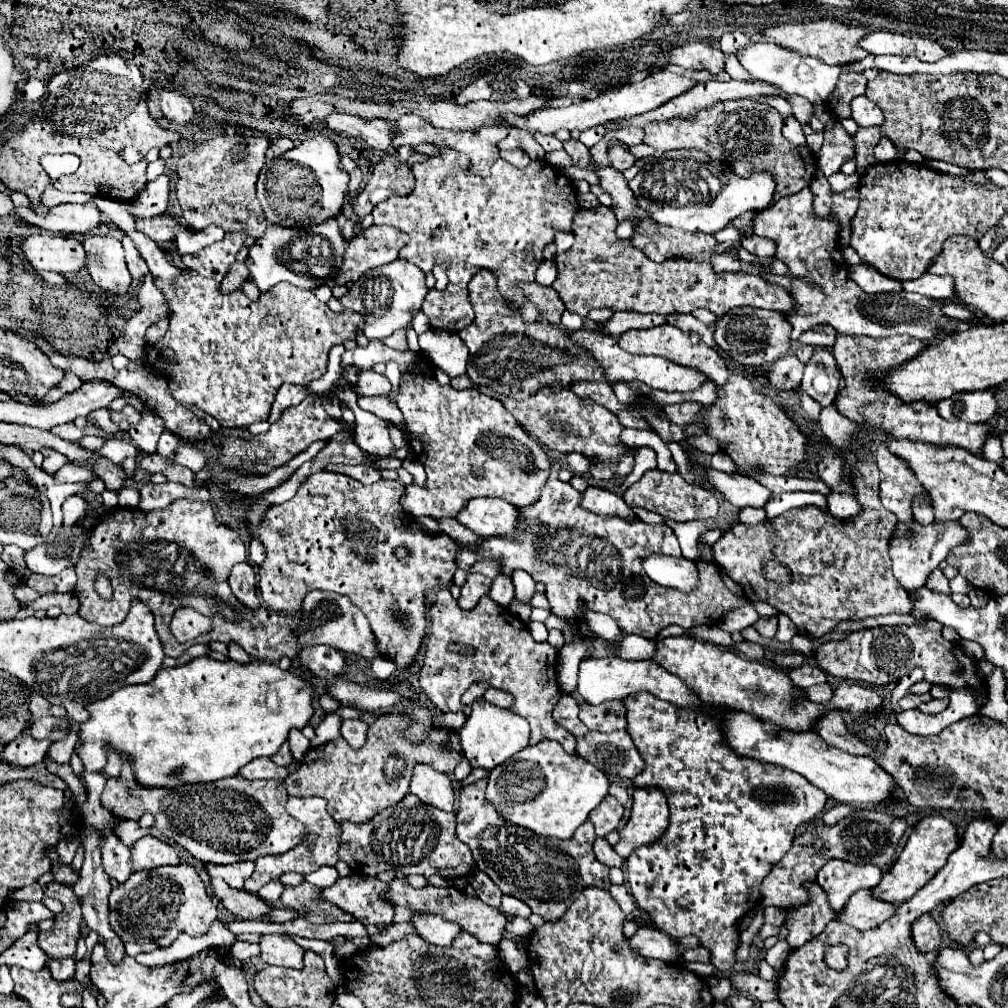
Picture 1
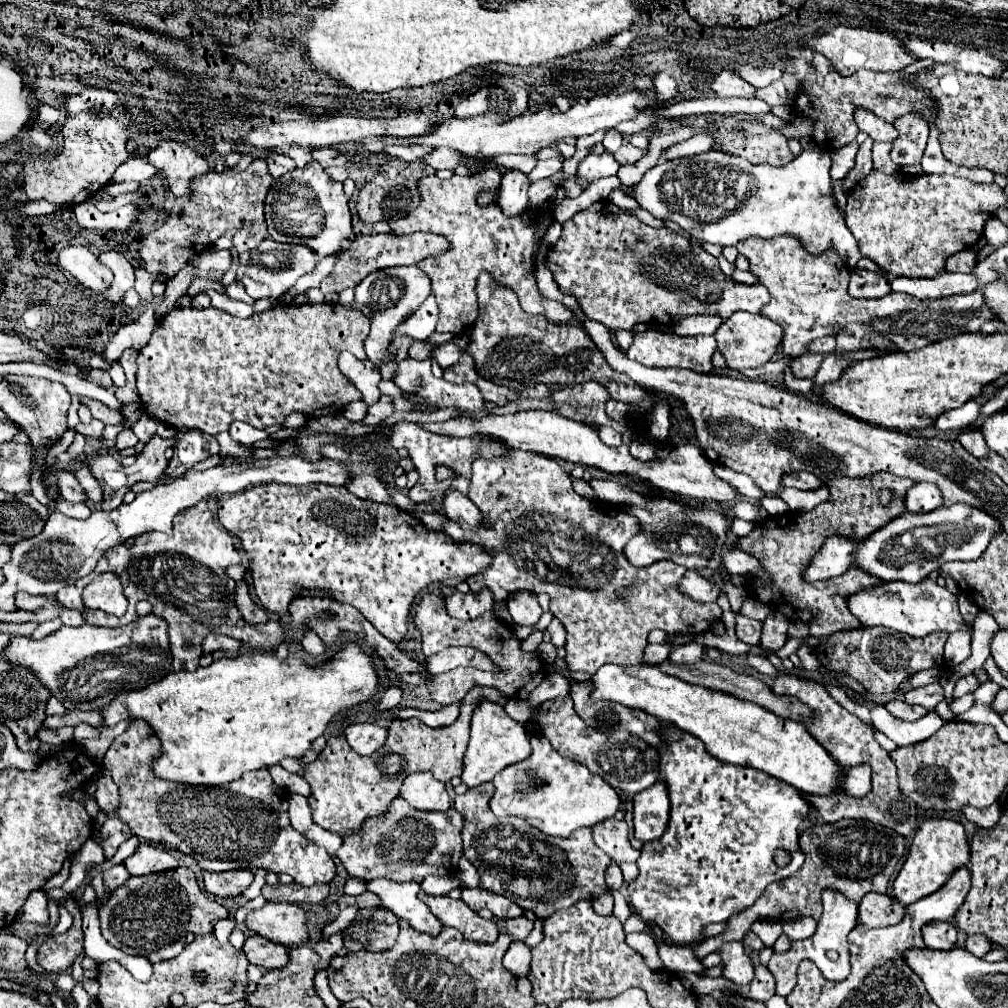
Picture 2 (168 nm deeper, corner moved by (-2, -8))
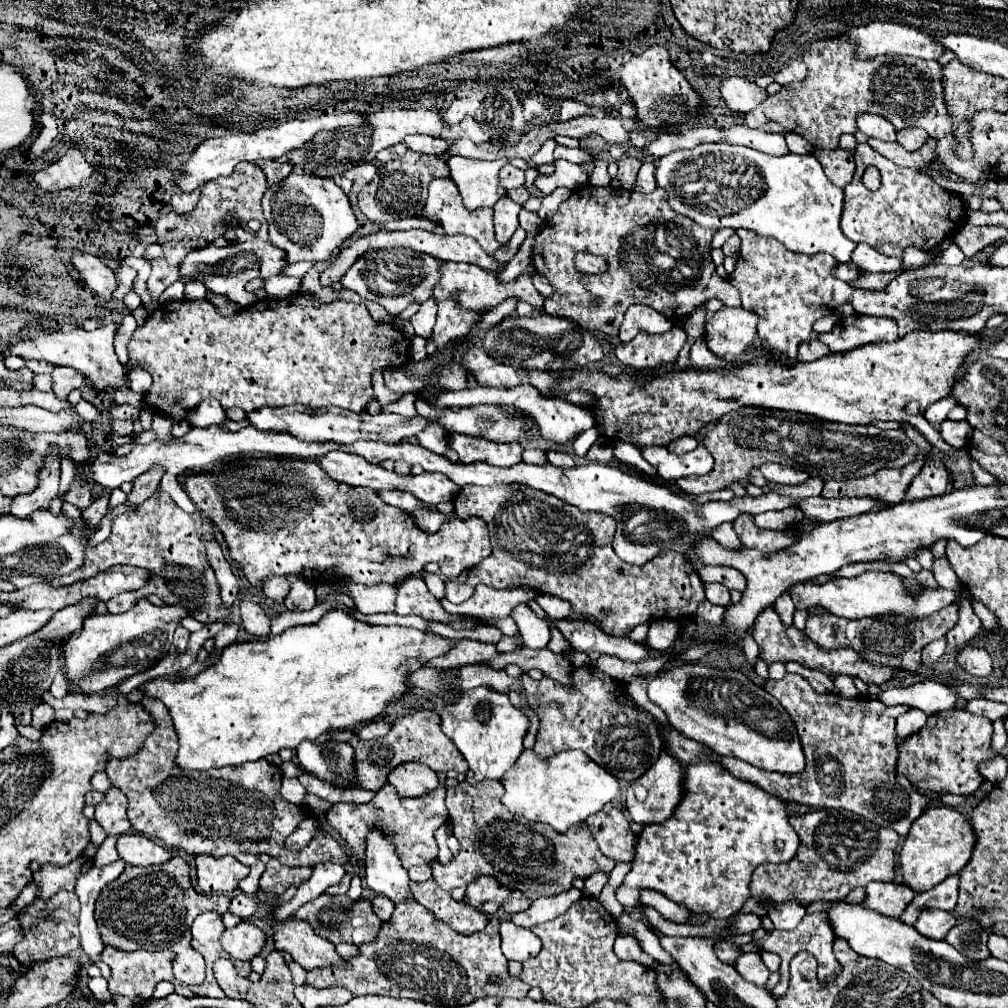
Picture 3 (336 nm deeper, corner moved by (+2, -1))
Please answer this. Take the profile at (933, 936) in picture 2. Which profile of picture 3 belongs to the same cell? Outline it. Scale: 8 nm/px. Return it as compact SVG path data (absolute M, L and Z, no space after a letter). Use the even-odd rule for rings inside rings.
M922 910L916 922L916 930L932 940L944 940L948 930L956 926L956 918L944 910Z

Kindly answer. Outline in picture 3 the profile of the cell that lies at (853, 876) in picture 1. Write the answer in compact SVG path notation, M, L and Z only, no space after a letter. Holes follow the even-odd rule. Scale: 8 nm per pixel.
M826 912L806 916L794 930L788 930L788 932L786 932L786 930L784 930L784 932L774 930L770 936L766 936L766 940L762 940L762 948L764 948L766 952L774 952L774 954L778 954L778 956L782 958L782 964L780 964L780 982L778 982L778 986L772 990L772 994L774 994L776 998L780 998L780 996L788 990L788 980L790 980L788 964L790 964L792 956L798 954L798 952L802 952L802 950L806 950L806 952L810 952L810 954L816 956L816 960L818 960L818 980L820 980L820 982L832 982L832 980L840 974L840 962L836 960L836 956L834 956L834 952L832 952L834 940L836 940L836 934L834 934L834 928L832 928L830 918L828 918Z

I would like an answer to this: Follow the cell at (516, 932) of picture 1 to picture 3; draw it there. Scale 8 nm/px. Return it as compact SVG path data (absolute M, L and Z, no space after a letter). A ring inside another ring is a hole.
M510 898L508 902L506 902L506 906L502 906L504 908L504 912L506 914L518 914L518 912L524 912L524 910L528 910L528 906L530 906L530 900L526 900L526 898L522 898L522 900L514 900L514 898Z

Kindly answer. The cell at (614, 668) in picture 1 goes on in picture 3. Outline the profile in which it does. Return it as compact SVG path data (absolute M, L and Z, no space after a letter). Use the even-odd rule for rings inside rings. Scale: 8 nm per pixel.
M686 664L680 668L660 670L648 682L648 698L664 710L670 726L720 756L734 756L744 762L750 762L756 768L774 770L782 774L800 774L806 768L800 736L790 714L780 706L776 698L766 694L762 686L756 686L742 672L718 670L708 664Z

